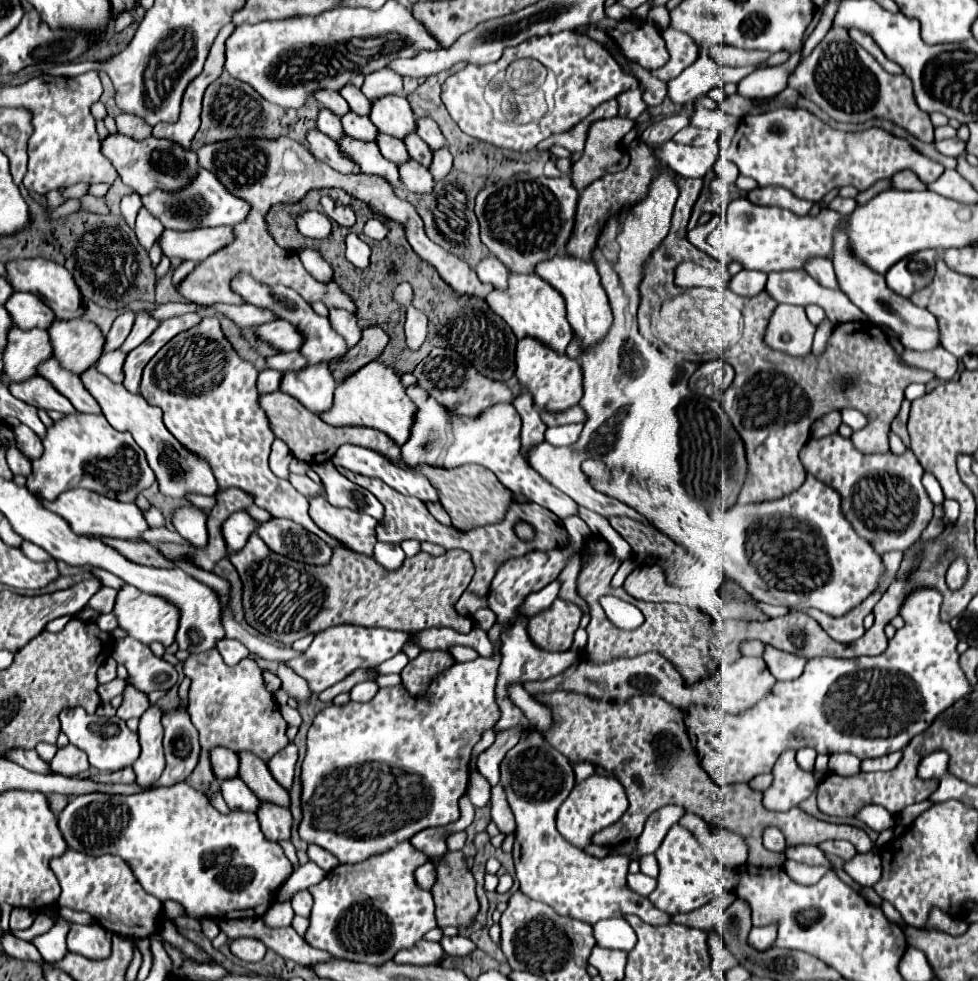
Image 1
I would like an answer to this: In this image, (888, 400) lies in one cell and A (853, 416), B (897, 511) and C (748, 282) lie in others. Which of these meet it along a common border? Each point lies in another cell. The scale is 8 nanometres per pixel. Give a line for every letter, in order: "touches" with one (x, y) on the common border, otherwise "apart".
A: touches (862, 413)
B: touches (799, 457)
C: touches (745, 296)

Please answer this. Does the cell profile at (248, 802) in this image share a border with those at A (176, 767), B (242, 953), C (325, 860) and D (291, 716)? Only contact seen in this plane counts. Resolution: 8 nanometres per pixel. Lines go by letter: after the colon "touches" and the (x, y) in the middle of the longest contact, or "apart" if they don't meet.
A: apart
B: apart
C: apart
D: apart

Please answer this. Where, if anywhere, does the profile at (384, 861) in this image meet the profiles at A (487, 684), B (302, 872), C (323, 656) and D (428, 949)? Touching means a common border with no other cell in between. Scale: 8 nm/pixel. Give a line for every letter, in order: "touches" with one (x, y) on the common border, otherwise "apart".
A: touches (375, 855)
B: touches (318, 882)
C: apart
D: touches (405, 948)

